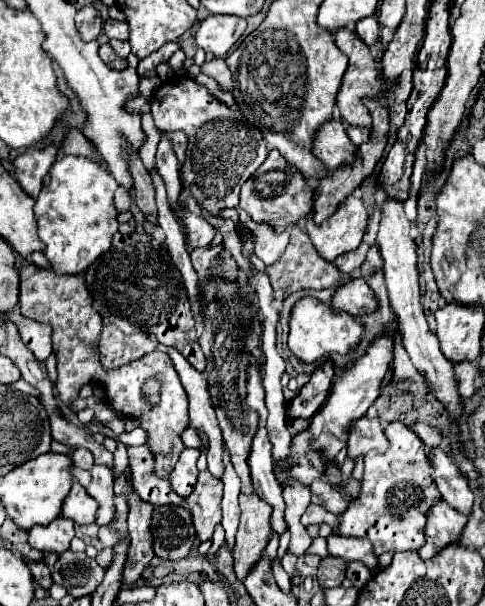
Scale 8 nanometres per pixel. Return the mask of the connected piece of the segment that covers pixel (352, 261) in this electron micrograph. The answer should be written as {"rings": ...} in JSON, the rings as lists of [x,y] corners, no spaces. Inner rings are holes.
{"rings":[[[362,243],[356,251],[350,251],[348,255],[340,255],[340,259],[336,259],[336,265],[342,267],[342,273],[350,273],[350,271],[358,269],[364,263],[368,249],[370,249],[370,245]]]}

